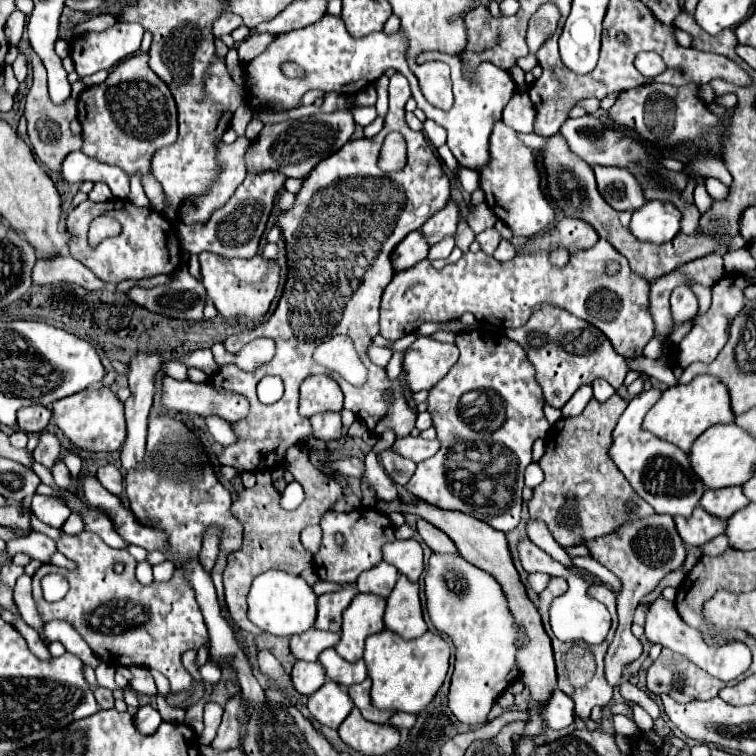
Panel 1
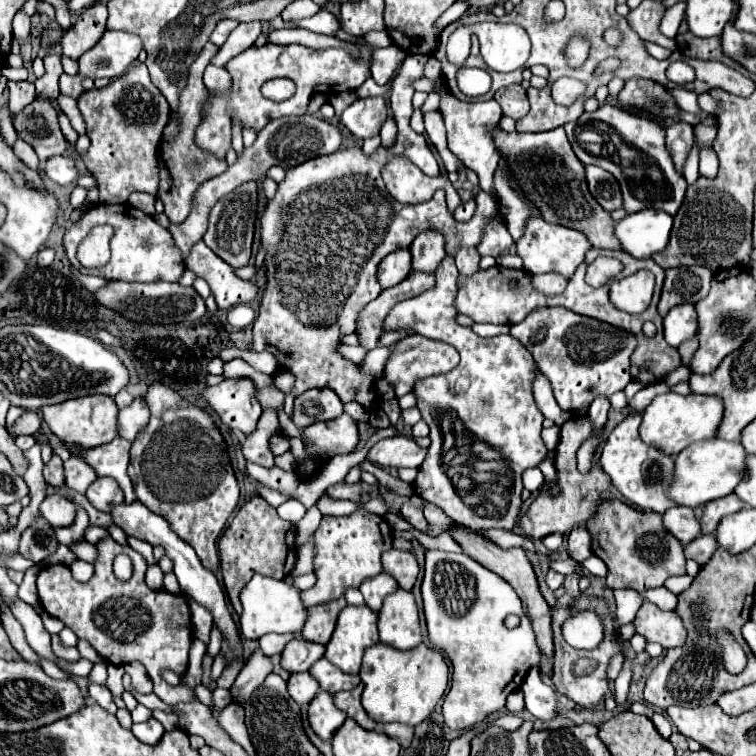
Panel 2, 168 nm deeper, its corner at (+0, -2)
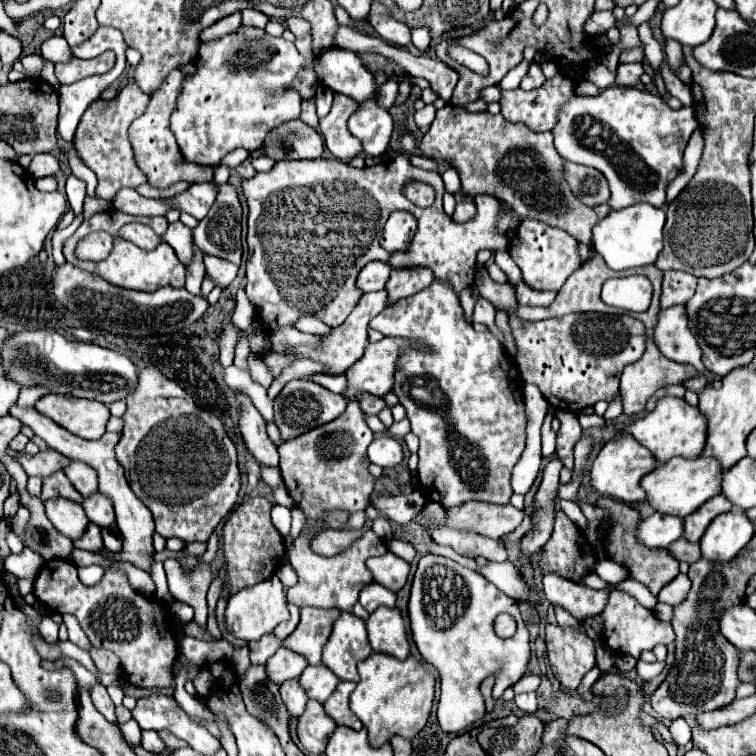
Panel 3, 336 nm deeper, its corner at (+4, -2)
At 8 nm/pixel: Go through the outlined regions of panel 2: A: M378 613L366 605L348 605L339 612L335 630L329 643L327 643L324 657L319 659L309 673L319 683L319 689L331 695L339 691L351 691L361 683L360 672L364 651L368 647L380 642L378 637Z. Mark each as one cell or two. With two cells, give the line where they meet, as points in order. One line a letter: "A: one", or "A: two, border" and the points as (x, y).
A: two, border (324, 657), (343, 671), (357, 674)

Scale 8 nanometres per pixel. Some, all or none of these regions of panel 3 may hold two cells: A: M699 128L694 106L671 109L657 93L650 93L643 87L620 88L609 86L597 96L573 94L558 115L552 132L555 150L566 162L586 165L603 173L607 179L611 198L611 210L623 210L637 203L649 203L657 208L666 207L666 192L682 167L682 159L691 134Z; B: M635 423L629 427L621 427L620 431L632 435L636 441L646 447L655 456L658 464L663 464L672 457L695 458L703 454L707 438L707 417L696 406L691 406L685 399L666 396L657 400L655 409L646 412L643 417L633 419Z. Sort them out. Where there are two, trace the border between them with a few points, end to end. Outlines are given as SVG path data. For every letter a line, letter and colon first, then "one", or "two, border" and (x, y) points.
A: one
B: one

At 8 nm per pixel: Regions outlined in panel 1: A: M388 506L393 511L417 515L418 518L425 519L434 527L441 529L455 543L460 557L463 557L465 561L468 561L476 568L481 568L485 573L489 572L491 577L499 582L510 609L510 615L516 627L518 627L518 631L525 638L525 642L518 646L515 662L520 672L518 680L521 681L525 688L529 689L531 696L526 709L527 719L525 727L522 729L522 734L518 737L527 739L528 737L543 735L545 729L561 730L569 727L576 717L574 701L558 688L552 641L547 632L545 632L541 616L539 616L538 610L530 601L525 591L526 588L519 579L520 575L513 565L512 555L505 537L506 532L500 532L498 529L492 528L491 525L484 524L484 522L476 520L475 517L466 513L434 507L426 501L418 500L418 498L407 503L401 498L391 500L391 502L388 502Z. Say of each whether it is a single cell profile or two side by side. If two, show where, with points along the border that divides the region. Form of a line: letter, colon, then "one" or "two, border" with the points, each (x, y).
A: two, border (557, 688), (539, 710), (543, 723), (548, 728)

